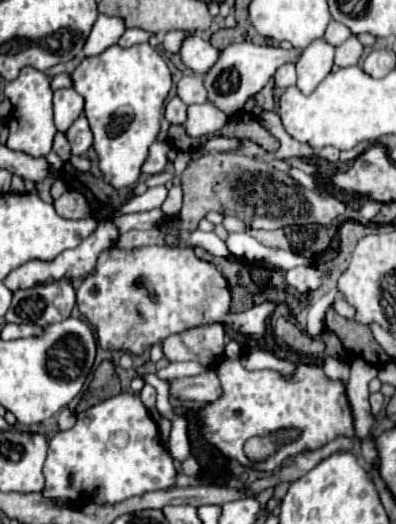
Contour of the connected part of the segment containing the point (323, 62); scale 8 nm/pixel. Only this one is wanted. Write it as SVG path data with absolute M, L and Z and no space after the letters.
M325 38L311 42L297 60L297 88L303 94L311 94L317 84L333 70L333 60L335 46L331 46Z

